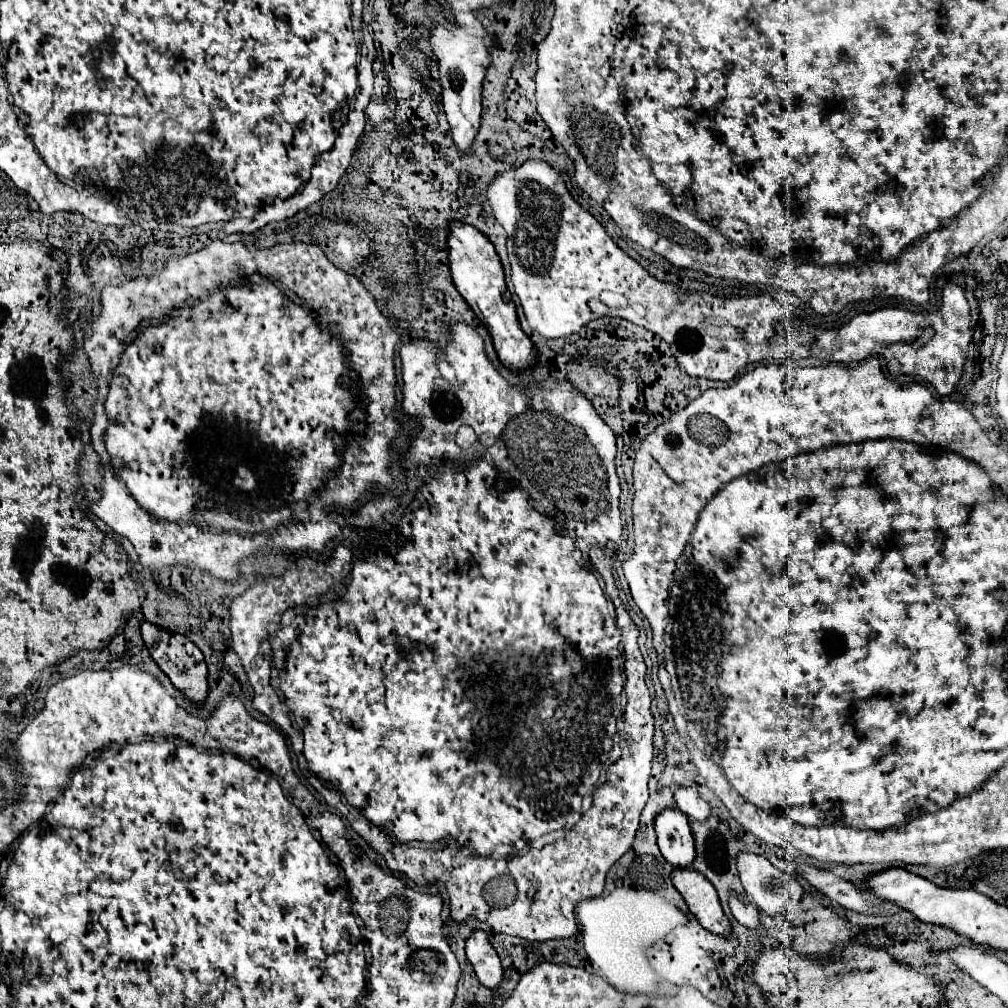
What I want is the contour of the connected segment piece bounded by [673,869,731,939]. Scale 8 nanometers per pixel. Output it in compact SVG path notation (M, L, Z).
M675 869L673 885L685 899L689 911L705 929L725 939L731 935L731 923L721 909L717 891L703 875L693 869Z

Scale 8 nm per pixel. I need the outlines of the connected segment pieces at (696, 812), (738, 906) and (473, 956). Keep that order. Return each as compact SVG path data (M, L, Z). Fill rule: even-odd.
M681 787L677 793L675 793L675 801L677 801L677 807L681 813L685 813L689 819L695 819L695 821L707 821L709 813L711 813L711 805L699 797L697 789L693 787Z
M733 893L729 905L731 905L733 917L735 917L741 925L745 925L747 929L759 929L759 925L761 925L761 923L759 923L759 911L757 911L757 907L755 907L745 895Z
M475 929L471 933L471 937L467 939L465 951L467 951L467 959L471 961L479 981L485 987L495 989L503 977L503 967L497 957L497 951L489 943L487 933L483 929Z

